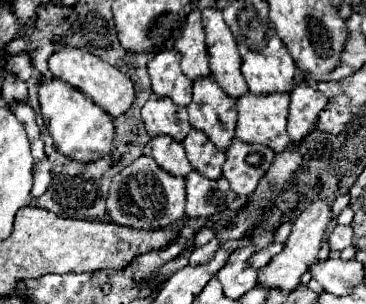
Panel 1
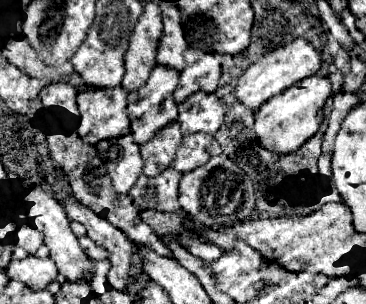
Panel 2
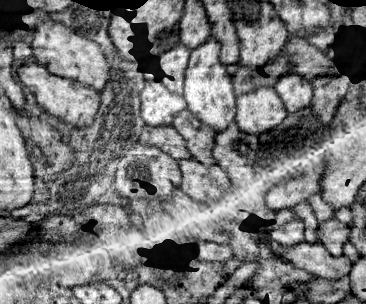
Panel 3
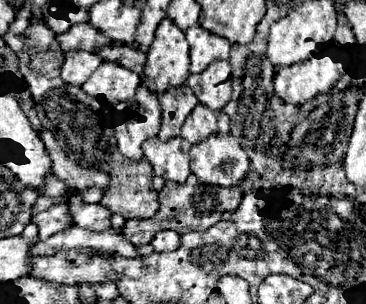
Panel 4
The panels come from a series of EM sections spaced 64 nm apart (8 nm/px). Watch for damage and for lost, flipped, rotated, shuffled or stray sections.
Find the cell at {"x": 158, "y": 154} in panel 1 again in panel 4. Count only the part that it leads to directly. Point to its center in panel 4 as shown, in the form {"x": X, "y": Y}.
{"x": 198, "y": 124}

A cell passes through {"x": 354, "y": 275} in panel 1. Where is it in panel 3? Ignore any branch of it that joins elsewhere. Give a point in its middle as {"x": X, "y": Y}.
{"x": 318, "y": 260}

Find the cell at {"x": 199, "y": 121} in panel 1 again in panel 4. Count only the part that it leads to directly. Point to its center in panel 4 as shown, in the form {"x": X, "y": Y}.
{"x": 167, "y": 67}

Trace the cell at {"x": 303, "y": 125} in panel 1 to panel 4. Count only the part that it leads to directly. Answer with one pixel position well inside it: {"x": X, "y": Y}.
{"x": 78, "y": 65}

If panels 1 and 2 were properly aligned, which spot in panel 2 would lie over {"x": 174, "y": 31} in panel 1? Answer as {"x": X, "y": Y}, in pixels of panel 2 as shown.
{"x": 191, "y": 31}

